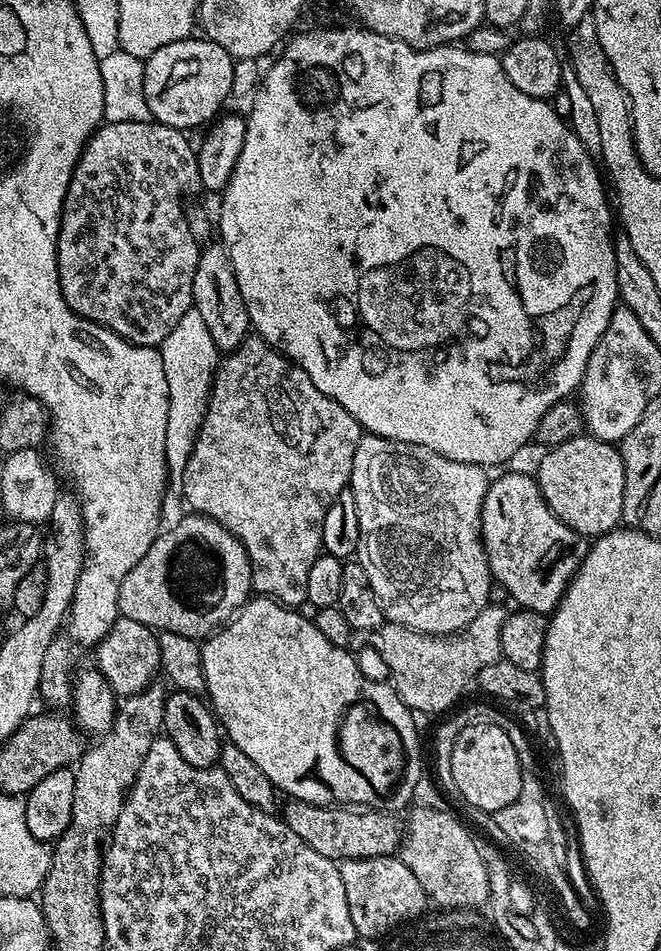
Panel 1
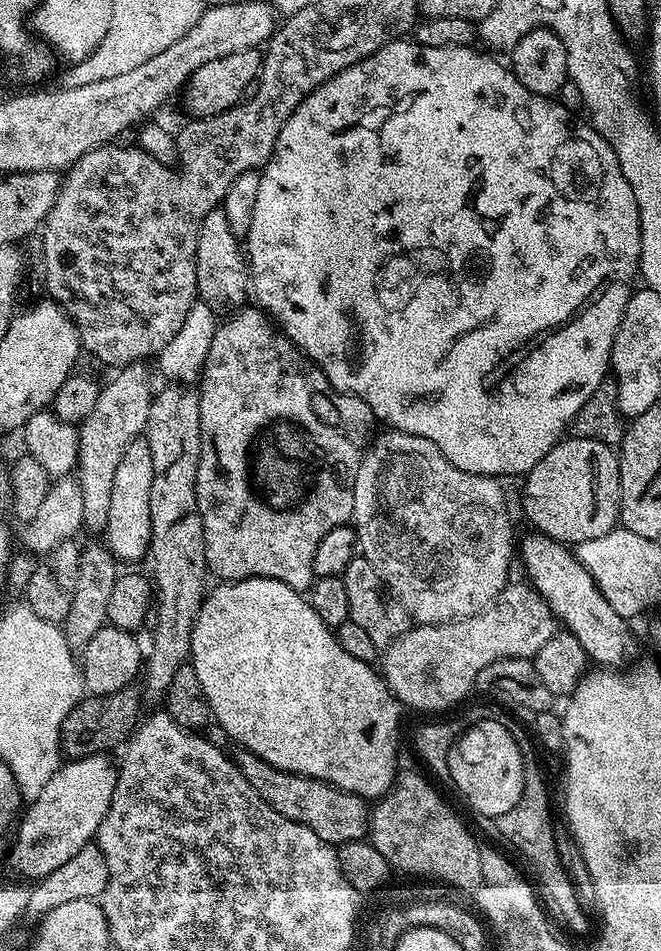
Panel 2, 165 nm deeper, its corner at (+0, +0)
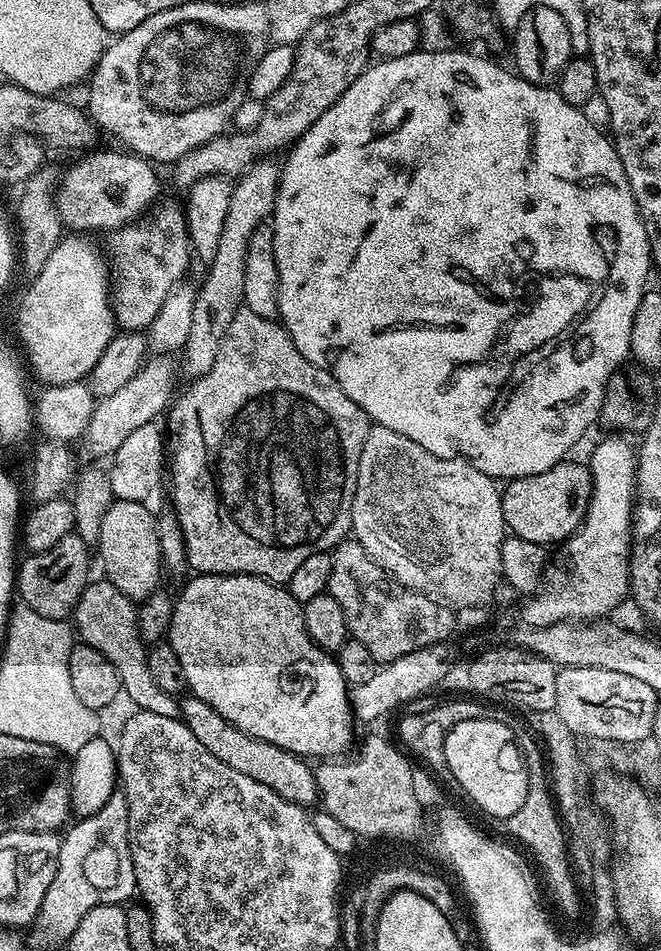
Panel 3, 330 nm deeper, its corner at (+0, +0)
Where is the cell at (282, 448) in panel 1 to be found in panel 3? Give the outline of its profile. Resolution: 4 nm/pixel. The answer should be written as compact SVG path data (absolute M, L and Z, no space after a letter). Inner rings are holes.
M242 307L238 310L238 314L234 314L234 322L230 322L230 330L226 330L226 338L222 342L222 346L218 350L218 358L214 358L214 366L210 366L210 370L205 376L198 377L197 380L191 381L187 385L189 388L184 393L179 393L178 399L175 401L176 408L176 449L170 452L170 480L172 476L172 500L176 503L174 515L176 521L182 526L182 534L184 535L184 545L186 546L187 567L196 574L205 576L256 576L260 580L268 580L271 584L287 585L288 579L294 574L294 570L298 570L298 566L302 566L302 562L306 562L306 558L310 558L310 554L318 554L319 552L331 552L337 544L351 533L352 530L352 507L354 506L354 494L356 493L356 483L358 482L358 462L362 458L362 446L368 437L368 429L370 421L366 413L358 406L358 402L354 402L346 394L346 390L342 390L342 386L338 386L338 382L326 370L322 370L318 366L314 366L314 362L310 362L306 358L302 358L302 354L298 350L298 346L294 346L294 342L290 338L290 334L284 328L284 325L276 320L267 320L258 314L254 314L254 310Z

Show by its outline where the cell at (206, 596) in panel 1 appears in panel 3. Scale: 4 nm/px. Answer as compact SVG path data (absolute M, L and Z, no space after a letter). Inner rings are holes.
M100 578L98 582L89 583L84 593L78 598L74 613L74 632L83 643L90 645L98 654L102 654L118 670L120 687L123 695L139 711L159 714L165 718L181 719L180 700L168 696L158 686L154 686L154 678L146 671L146 645L140 639L136 625L137 605L122 594L122 590L114 587L109 580Z

